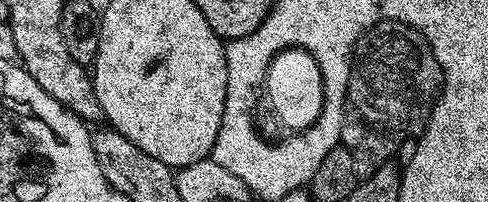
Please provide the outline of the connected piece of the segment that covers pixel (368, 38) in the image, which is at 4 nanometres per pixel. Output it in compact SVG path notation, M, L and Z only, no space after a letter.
M385 20L363 33L353 53L339 135L342 147L353 154L360 178L372 176L406 140L422 133L442 86L443 70L416 28Z

